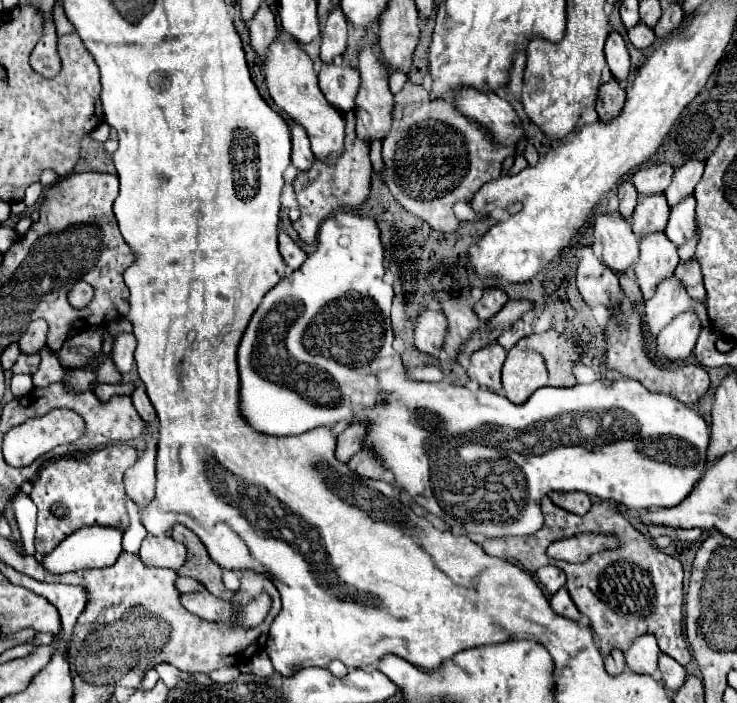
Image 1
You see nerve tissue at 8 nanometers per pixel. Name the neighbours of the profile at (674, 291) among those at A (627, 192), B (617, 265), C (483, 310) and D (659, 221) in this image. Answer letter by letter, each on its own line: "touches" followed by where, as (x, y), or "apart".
A: apart
B: apart
C: apart
D: apart

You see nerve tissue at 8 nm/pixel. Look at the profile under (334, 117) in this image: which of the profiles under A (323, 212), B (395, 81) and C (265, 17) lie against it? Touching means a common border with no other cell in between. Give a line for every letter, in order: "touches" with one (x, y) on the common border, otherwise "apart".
A: touches (339, 156)
B: apart
C: touches (268, 48)

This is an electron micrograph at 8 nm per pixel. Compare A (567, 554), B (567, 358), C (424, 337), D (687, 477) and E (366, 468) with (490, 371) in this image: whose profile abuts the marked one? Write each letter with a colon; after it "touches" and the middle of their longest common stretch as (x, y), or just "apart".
A: apart
B: touches (501, 371)
C: apart
D: touches (488, 389)
E: apart

